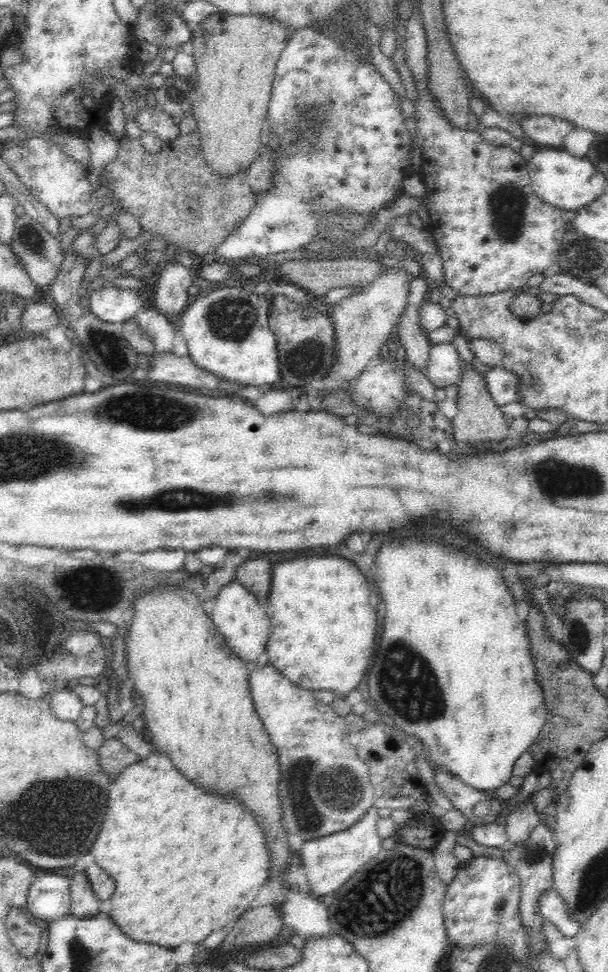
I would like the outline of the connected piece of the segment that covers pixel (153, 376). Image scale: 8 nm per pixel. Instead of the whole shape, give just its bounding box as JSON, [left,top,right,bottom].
[147,352,220,392]

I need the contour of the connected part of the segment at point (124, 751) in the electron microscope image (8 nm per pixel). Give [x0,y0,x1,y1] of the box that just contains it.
[97,737,141,780]

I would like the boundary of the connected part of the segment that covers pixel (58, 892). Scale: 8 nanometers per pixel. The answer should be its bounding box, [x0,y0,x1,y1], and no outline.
[27,874,70,923]

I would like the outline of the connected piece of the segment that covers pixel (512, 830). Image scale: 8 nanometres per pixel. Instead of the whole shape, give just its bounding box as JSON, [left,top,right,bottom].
[501,799,540,849]

